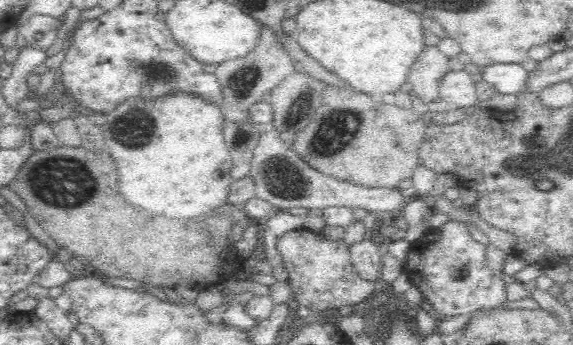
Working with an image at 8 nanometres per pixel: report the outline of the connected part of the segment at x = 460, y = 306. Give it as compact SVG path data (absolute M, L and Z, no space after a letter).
M455 220L413 235L406 272L422 295L434 305L436 316L439 311L445 318L492 311L510 302L512 298L508 296L506 282L486 269L484 251L485 242L473 238L468 226Z

